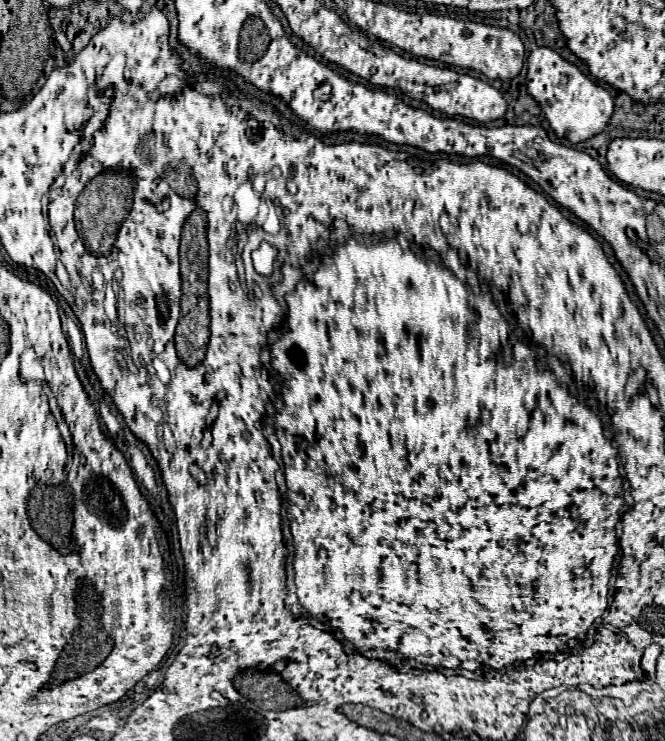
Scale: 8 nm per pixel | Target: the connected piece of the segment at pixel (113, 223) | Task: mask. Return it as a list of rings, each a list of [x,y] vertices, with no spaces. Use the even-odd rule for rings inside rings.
[[[104,170],[96,178],[92,178],[82,194],[78,196],[76,210],[74,210],[74,220],[76,220],[76,230],[86,246],[86,250],[92,256],[110,256],[110,242],[114,246],[114,238],[118,238],[118,230],[122,222],[126,220],[130,208],[132,208],[132,198],[136,190],[138,176],[124,172],[124,170]]]

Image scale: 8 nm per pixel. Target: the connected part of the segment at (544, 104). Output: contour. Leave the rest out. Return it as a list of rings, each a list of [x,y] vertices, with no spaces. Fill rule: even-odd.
[[[536,48],[530,52],[526,86],[540,104],[558,138],[570,138],[572,144],[600,134],[614,112],[612,96],[552,48]]]

